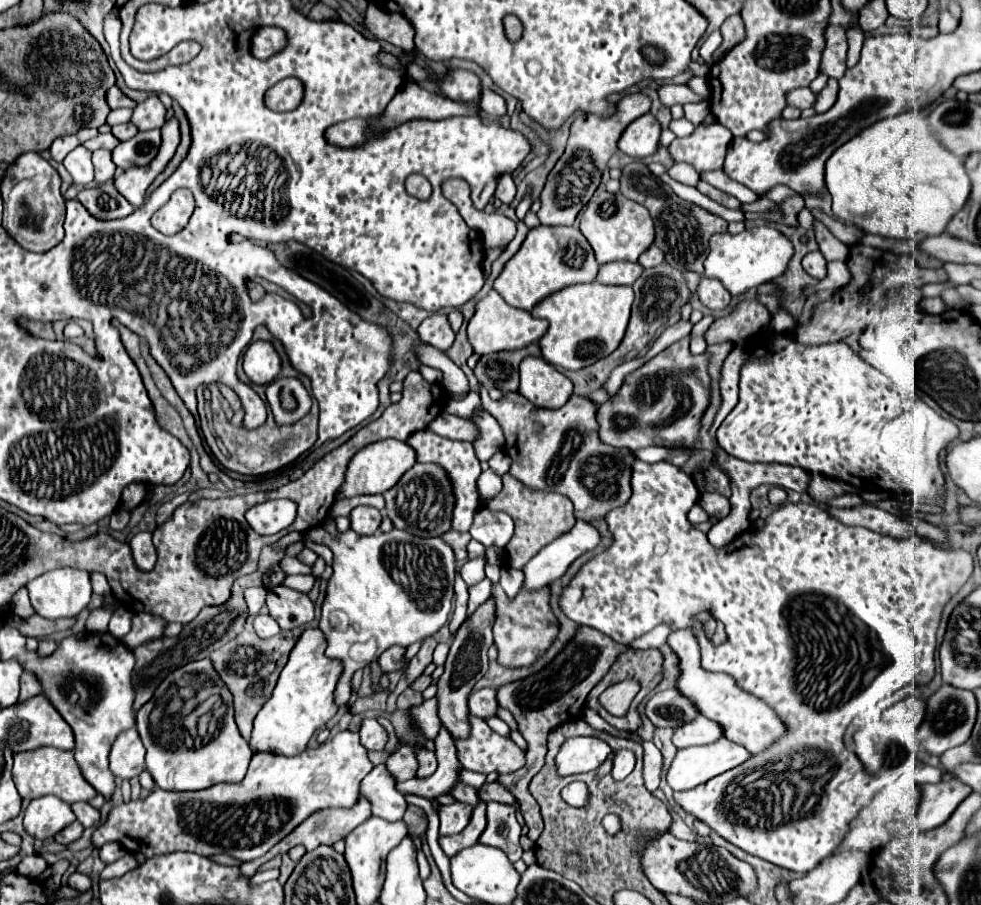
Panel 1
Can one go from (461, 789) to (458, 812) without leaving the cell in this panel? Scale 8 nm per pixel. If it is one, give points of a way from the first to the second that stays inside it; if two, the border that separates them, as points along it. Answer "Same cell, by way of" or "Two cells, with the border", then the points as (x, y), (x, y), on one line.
Two cells, with the border (456, 801), (469, 804), (474, 808)

